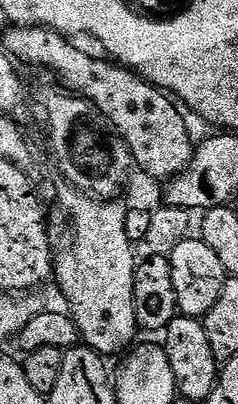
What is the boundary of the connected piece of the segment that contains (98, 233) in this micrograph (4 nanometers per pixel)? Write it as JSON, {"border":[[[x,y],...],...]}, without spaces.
{"border":[[[66,191],[60,194],[59,204],[67,215],[67,224],[71,227],[71,236],[75,240],[69,241],[60,252],[58,249],[54,253],[53,280],[54,283],[59,283],[59,288],[67,299],[65,308],[77,326],[80,341],[100,356],[112,358],[118,352],[126,353],[136,343],[135,335],[140,335],[141,332],[133,298],[137,257],[129,234],[125,234],[125,218],[129,208],[128,205],[123,205],[122,199],[96,200],[94,196],[84,196],[81,192]]]}

